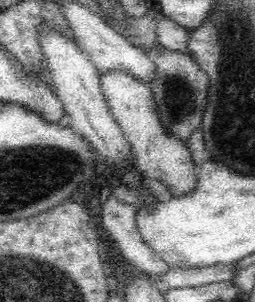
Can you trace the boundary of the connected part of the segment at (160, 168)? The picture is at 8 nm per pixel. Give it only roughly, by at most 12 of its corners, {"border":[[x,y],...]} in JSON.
{"border":[[100,75],[136,169],[170,197],[198,180],[187,140],[163,127],[150,86]]}

